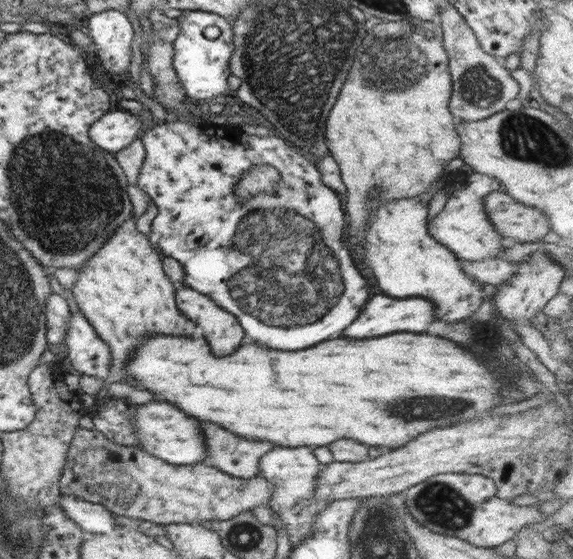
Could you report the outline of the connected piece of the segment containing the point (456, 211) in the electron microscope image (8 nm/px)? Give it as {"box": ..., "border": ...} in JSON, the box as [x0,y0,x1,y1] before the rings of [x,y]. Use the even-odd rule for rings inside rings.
{"box":[428,172,517,261],"border":[[[475,172],[471,176],[458,176],[453,186],[452,196],[449,196],[445,208],[428,223],[428,233],[443,246],[446,246],[461,261],[480,261],[499,257],[507,246],[517,243],[517,240],[507,240],[498,234],[485,213],[485,195],[491,191],[500,190],[500,182],[485,174]]]}

